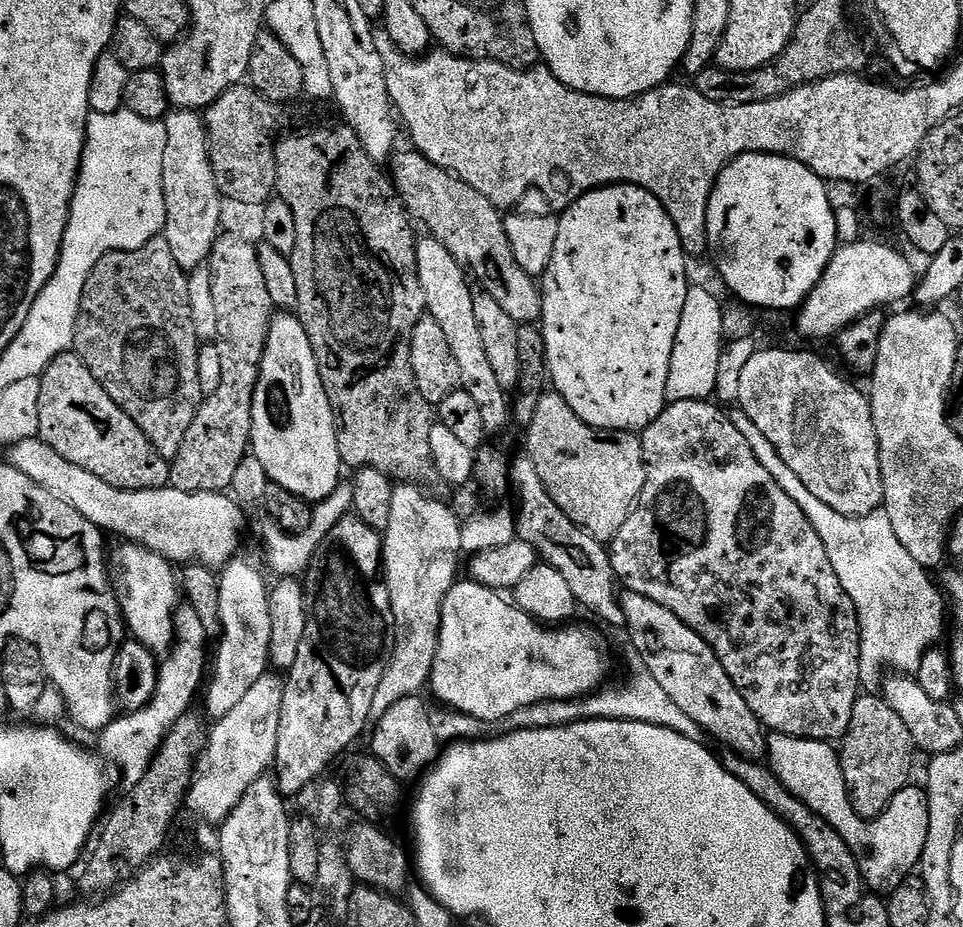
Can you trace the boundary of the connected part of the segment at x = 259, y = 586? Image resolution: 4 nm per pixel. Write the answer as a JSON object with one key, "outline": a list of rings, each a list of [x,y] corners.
{"outline":[[[240,559],[229,560],[218,576],[220,645],[212,660],[212,677],[208,680],[208,693],[204,696],[204,704],[213,718],[222,717],[234,709],[250,686],[265,676],[270,668],[270,588],[268,584],[264,585],[263,574],[250,561]]]}

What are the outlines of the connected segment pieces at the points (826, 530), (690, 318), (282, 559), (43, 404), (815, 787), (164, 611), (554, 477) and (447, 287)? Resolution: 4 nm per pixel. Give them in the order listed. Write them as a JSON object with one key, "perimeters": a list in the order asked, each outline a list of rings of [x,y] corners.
{"perimeters":[[[[732,406],[727,409],[730,422],[738,426],[738,434],[750,442],[750,450],[754,450],[754,458],[766,466],[766,471],[774,482],[796,503],[818,534],[822,538],[822,546],[826,546],[826,554],[830,558],[830,566],[834,566],[834,574],[838,574],[838,582],[842,582],[844,595],[852,604],[852,609],[856,611],[856,617],[860,623],[860,682],[865,689],[876,690],[881,687],[882,677],[885,675],[884,668],[892,668],[896,674],[915,673],[923,656],[937,642],[936,639],[946,632],[946,600],[941,589],[931,580],[929,569],[923,568],[910,556],[909,551],[899,542],[894,534],[894,529],[890,524],[890,518],[882,510],[877,510],[865,516],[843,516],[838,514],[826,502],[818,502],[806,486],[802,486],[802,478],[782,462],[782,454],[774,450],[770,438],[758,430],[758,425],[750,422],[748,415],[739,406]]],[[[689,287],[686,306],[682,306],[682,322],[678,322],[678,338],[674,338],[674,354],[670,358],[670,374],[666,378],[666,401],[708,400],[718,382],[718,358],[724,350],[725,309],[716,296],[704,288]]],[[[342,482],[324,500],[319,501],[312,509],[310,523],[302,531],[287,533],[281,530],[278,522],[275,522],[268,512],[254,510],[249,513],[248,520],[250,528],[259,534],[260,540],[266,552],[266,558],[275,577],[299,577],[303,575],[308,564],[312,561],[313,554],[316,553],[326,534],[338,524],[342,517],[352,510],[353,490],[351,483]]],[[[69,350],[54,358],[39,381],[39,439],[58,450],[66,462],[90,470],[90,474],[102,478],[102,482],[110,486],[131,492],[163,488],[169,483],[169,461],[154,450],[146,434],[138,430],[134,418],[130,418],[130,414],[126,414],[106,390],[102,390],[98,378],[90,374],[75,351]]],[[[774,732],[768,736],[766,763],[772,773],[798,798],[806,802],[818,818],[826,818],[850,846],[854,858],[864,875],[864,882],[877,894],[891,894],[907,881],[916,863],[921,863],[930,830],[928,793],[923,787],[909,786],[896,795],[888,809],[874,820],[864,820],[848,802],[846,778],[839,759],[828,753],[829,745],[823,740],[807,740],[790,734]]],[[[120,542],[116,549],[111,549],[110,564],[120,571],[120,592],[118,591],[118,608],[124,612],[131,639],[139,642],[153,654],[167,653],[174,639],[172,617],[177,607],[178,576],[172,573],[173,565],[140,544]]],[[[554,390],[545,391],[540,398],[532,412],[532,421],[528,424],[527,459],[531,460],[534,470],[538,470],[538,478],[542,478],[550,498],[554,498],[556,505],[578,527],[598,541],[615,540],[636,507],[648,477],[644,469],[644,445],[641,437],[630,432],[606,432],[603,428],[590,427],[578,418],[578,414],[574,414],[574,410],[570,410],[570,406],[566,406],[564,399]]],[[[420,238],[416,241],[416,273],[422,286],[427,315],[435,318],[438,326],[442,326],[450,354],[454,354],[454,362],[458,362],[460,379],[463,381],[462,391],[474,398],[482,414],[485,433],[502,431],[508,424],[509,393],[502,382],[494,378],[490,358],[486,358],[486,350],[482,350],[482,332],[478,330],[478,318],[474,318],[474,288],[466,279],[465,269],[461,268],[454,254],[442,246],[442,242]]]]}

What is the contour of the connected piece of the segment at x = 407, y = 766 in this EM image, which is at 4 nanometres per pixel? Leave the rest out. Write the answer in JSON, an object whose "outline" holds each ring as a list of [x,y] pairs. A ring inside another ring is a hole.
{"outline":[[[419,695],[406,696],[400,702],[394,702],[384,714],[382,714],[371,729],[372,748],[371,755],[386,766],[388,773],[401,782],[415,781],[423,777],[424,773],[436,763],[441,751],[442,741],[438,734],[434,734],[434,722],[430,708],[420,701]]]}

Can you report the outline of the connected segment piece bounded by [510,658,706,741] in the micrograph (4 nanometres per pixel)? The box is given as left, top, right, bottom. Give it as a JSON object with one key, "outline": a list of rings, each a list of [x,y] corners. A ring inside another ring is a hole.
{"outline":[[[632,658],[628,668],[632,671],[632,677],[629,678],[625,688],[604,686],[595,694],[589,694],[578,700],[548,700],[544,704],[531,704],[510,717],[511,727],[513,729],[553,728],[563,724],[572,724],[575,720],[637,720],[669,728],[691,740],[703,741],[705,739],[704,728],[698,726],[694,718],[689,718],[670,698],[670,694],[666,694],[666,690],[662,690],[662,686],[654,682],[654,674],[646,670],[646,666],[639,658]]]}

